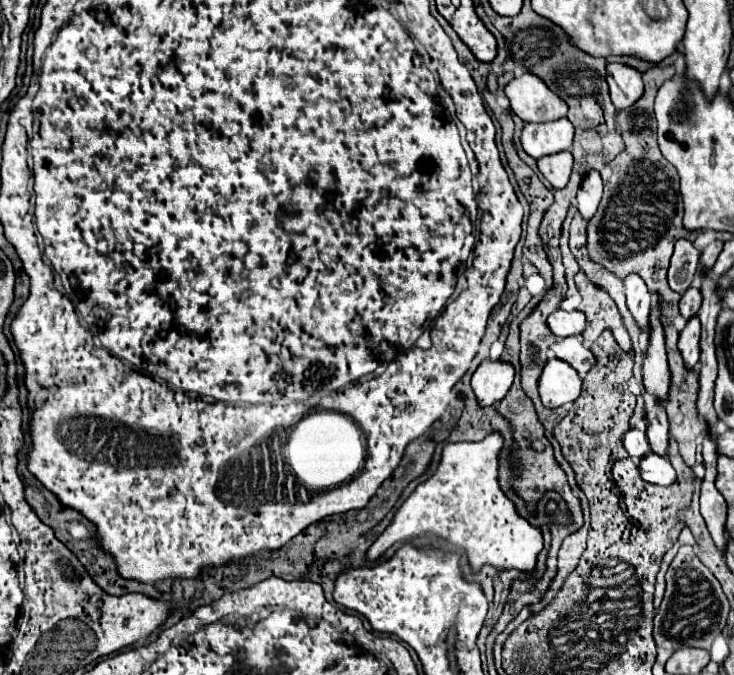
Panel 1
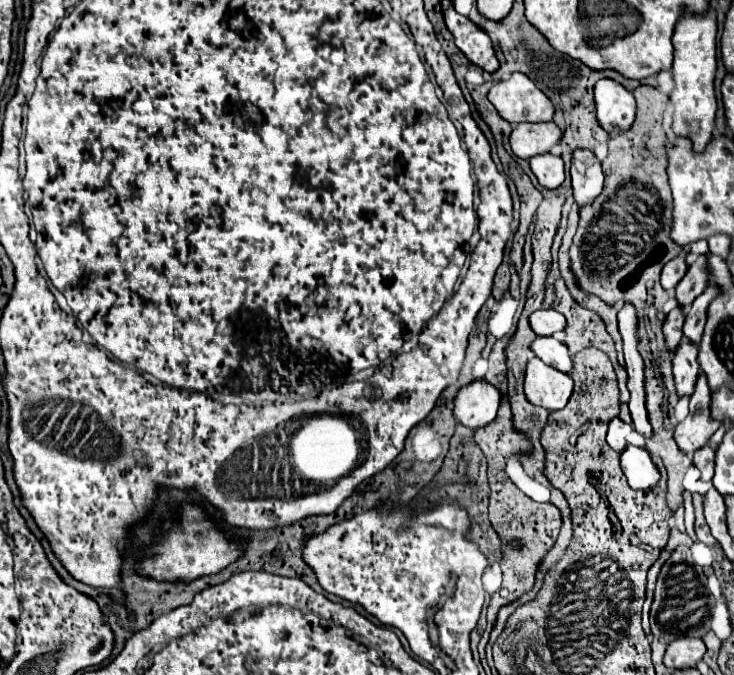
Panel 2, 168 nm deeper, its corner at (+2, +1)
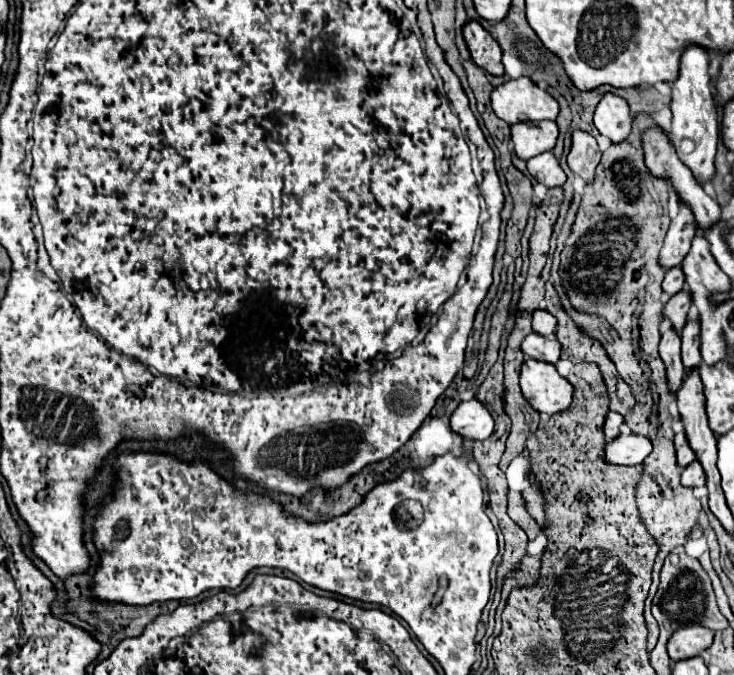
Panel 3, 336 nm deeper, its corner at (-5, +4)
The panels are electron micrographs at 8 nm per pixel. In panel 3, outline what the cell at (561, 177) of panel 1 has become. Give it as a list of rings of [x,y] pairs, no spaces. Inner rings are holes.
[[[551,151],[529,159],[527,169],[545,187],[561,187],[565,183],[565,179],[567,179],[567,175],[563,173],[557,157]]]

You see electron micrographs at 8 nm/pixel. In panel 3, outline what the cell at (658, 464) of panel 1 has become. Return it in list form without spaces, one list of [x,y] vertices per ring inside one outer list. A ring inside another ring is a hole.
[[[619,435],[619,439],[613,439],[605,447],[605,459],[615,465],[641,465],[653,445],[647,437],[641,435]]]

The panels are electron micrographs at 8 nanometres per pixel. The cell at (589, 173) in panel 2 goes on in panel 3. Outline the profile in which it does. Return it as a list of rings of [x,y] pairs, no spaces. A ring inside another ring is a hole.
[[[573,131],[573,145],[567,157],[569,169],[575,175],[583,177],[585,183],[593,183],[599,161],[601,161],[601,151],[597,147],[597,141],[585,131]]]

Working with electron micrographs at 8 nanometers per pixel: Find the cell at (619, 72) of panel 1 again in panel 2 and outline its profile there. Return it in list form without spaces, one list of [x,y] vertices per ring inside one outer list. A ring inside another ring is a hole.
[[[602,78],[594,86],[594,102],[596,102],[596,120],[606,132],[630,130],[636,112],[632,92],[628,92],[614,80]]]

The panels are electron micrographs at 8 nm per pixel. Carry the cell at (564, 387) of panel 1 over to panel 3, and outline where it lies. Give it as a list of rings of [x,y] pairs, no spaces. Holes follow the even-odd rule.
[[[527,359],[521,367],[521,391],[539,413],[561,413],[569,409],[573,385],[561,377],[555,365]]]

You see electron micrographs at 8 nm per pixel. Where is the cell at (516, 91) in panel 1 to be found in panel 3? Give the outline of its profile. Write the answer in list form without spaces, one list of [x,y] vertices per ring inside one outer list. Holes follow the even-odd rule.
[[[527,77],[509,79],[495,87],[491,93],[491,105],[497,117],[509,125],[555,119],[559,115],[559,103]]]

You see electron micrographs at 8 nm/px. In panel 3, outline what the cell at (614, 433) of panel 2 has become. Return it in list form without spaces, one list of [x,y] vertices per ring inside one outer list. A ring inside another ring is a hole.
[[[609,411],[607,413],[607,419],[605,419],[605,427],[603,427],[603,431],[605,431],[605,437],[611,441],[611,439],[615,439],[615,437],[619,437],[619,429],[621,429],[621,425],[625,423],[625,419],[623,419],[623,415],[619,415],[619,413],[615,413],[615,411]]]

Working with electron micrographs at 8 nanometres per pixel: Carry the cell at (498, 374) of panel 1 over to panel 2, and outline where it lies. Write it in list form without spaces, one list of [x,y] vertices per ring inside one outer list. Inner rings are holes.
[[[484,380],[472,382],[454,398],[454,418],[458,424],[478,430],[488,426],[496,418],[496,410],[500,404],[500,392],[486,384]]]

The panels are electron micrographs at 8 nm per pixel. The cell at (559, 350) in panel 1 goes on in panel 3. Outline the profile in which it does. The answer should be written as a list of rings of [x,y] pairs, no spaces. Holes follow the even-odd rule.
[[[531,333],[523,339],[521,351],[537,361],[547,361],[547,363],[557,363],[561,357],[561,345],[557,343],[555,337],[543,337],[539,333]]]

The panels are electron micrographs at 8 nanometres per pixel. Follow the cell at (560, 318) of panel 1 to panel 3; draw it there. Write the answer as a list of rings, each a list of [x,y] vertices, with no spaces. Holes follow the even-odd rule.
[[[537,309],[533,311],[533,331],[545,337],[553,337],[557,329],[557,317],[553,317],[549,311],[545,309]]]

